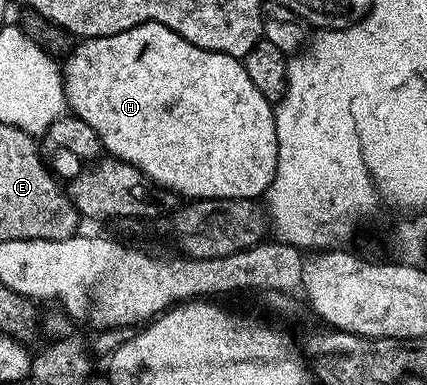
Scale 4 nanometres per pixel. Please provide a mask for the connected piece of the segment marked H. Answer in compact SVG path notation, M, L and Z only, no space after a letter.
M158 22L139 24L130 30L122 30L109 36L90 36L81 39L68 53L62 64L64 74L64 99L71 115L78 117L94 134L98 134L101 149L109 157L124 160L138 170L142 170L155 184L161 184L175 192L177 197L192 200L256 200L267 193L272 179L276 177L276 167L280 161L280 143L276 133L276 114L273 101L267 100L250 82L250 74L246 74L243 63L230 54L222 54L214 50L206 50L202 46L194 46L194 42L186 42L174 30L162 26Z

